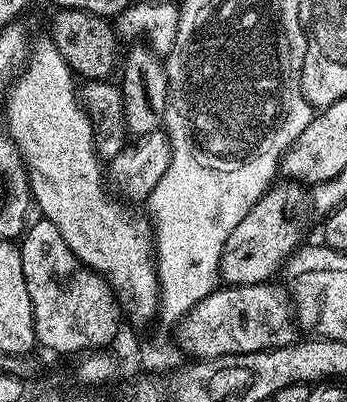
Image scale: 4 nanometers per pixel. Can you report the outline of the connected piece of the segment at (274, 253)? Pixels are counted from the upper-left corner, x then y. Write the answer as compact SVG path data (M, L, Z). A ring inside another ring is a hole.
M276 181L267 188L266 193L245 213L245 218L238 223L237 229L229 233L229 241L225 241L225 249L219 262L219 278L224 284L232 287L244 287L254 283L265 283L276 278L275 274L284 270L285 264L300 247L304 246L307 226L311 223L313 207L309 202L309 191L299 181Z

